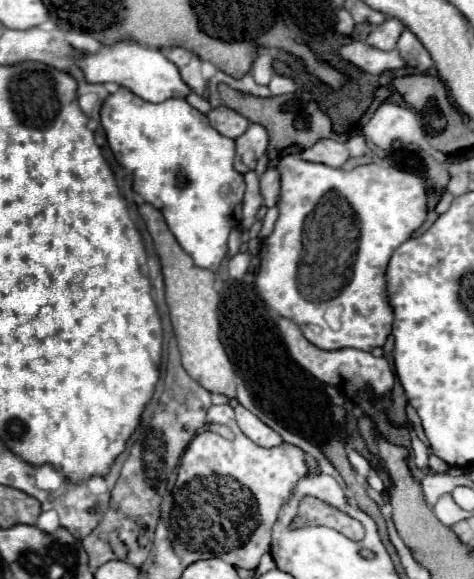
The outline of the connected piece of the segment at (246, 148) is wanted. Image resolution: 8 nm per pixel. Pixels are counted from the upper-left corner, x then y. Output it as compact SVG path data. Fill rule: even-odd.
M252 123L244 135L236 139L236 157L234 169L238 173L248 173L256 167L256 161L266 153L268 147L268 133L262 125Z

